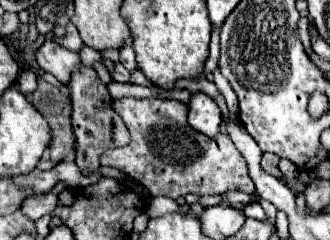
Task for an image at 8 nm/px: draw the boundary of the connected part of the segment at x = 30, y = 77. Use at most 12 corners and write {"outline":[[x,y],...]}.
{"outline":[[25,70],[17,88],[31,94],[37,88],[37,76],[33,70]]}

